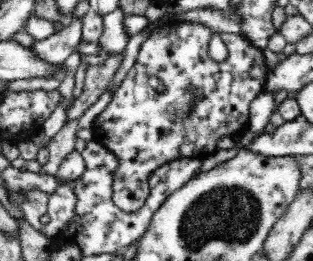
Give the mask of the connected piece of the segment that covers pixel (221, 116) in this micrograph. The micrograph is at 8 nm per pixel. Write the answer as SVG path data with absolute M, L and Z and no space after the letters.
M175 20L159 25L141 45L132 69L114 92L106 108L92 124L92 140L105 145L115 158L112 199L125 212L139 210L150 193L148 174L171 160L200 158L215 153L221 138L233 137L249 128L251 101L261 92L268 76L264 50L256 48L242 33L222 33L229 56L216 62L209 56L210 28L200 22Z

